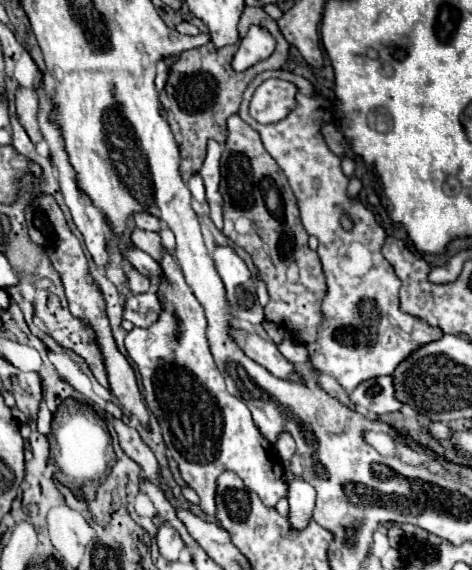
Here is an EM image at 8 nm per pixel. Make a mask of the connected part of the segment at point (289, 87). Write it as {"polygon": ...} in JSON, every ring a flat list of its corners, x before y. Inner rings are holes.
{"polygon":[[266,80,250,100,250,116,260,124,272,124,288,116,296,106,296,86,284,80]]}

